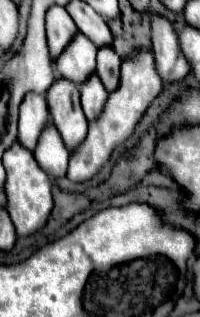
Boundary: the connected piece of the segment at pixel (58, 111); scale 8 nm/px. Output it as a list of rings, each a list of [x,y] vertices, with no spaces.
[[[68,80],[54,82],[48,90],[48,106],[66,148],[74,152],[88,134],[88,120],[80,106],[80,88]]]

